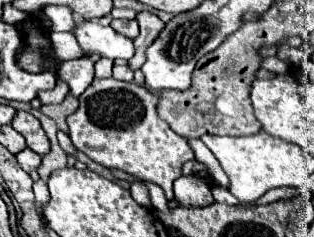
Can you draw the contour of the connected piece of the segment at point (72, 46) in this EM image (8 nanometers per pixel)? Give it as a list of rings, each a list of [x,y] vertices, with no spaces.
[[[51,32],[49,34],[53,40],[53,50],[61,60],[73,60],[73,58],[83,58],[85,50],[79,46],[75,34],[71,32]]]

